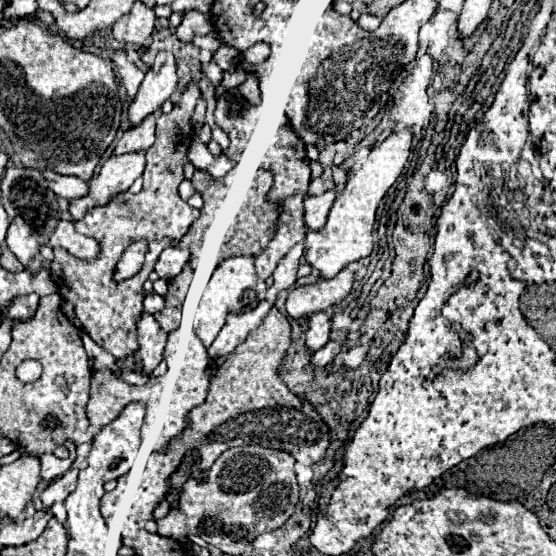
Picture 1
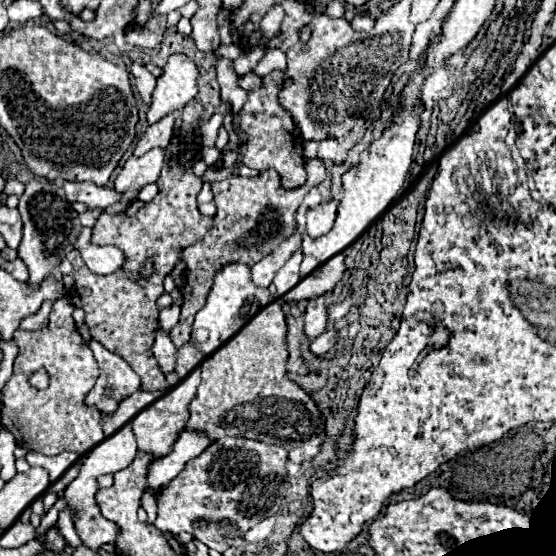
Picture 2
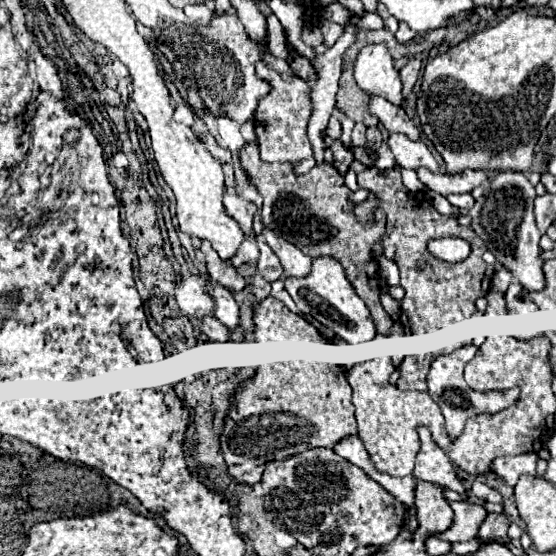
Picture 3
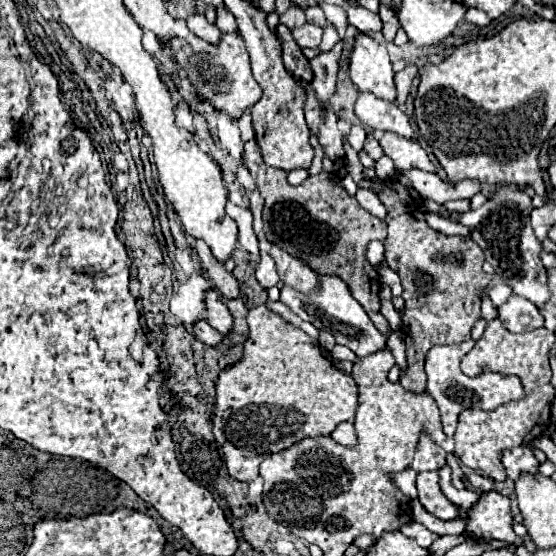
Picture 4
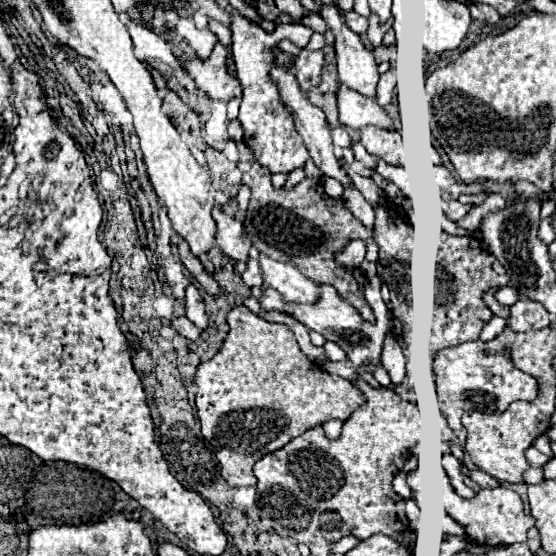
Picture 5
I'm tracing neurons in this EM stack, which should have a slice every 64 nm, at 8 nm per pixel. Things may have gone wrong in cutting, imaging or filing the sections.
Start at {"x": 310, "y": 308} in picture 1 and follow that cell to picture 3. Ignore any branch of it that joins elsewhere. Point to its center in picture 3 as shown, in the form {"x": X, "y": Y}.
{"x": 221, "y": 272}

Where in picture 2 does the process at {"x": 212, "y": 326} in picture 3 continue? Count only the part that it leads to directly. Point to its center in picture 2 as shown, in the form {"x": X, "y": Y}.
{"x": 320, "y": 345}

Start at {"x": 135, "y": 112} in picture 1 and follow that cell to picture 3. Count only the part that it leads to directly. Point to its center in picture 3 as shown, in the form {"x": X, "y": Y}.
{"x": 375, "y": 68}

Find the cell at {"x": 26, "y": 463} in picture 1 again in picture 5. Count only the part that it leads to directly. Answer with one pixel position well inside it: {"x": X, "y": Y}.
{"x": 555, "y": 504}

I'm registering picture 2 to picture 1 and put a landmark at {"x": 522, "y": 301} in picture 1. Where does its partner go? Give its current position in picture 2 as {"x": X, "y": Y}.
{"x": 506, "y": 291}

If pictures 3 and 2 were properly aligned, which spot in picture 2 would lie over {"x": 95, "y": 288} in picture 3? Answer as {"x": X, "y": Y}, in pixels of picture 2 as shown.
{"x": 452, "y": 291}

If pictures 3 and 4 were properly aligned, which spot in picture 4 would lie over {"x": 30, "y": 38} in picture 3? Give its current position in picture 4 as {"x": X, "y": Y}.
{"x": 30, "y": 41}

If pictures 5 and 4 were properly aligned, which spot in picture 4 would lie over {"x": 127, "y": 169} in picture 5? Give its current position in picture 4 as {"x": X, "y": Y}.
{"x": 140, "y": 168}

